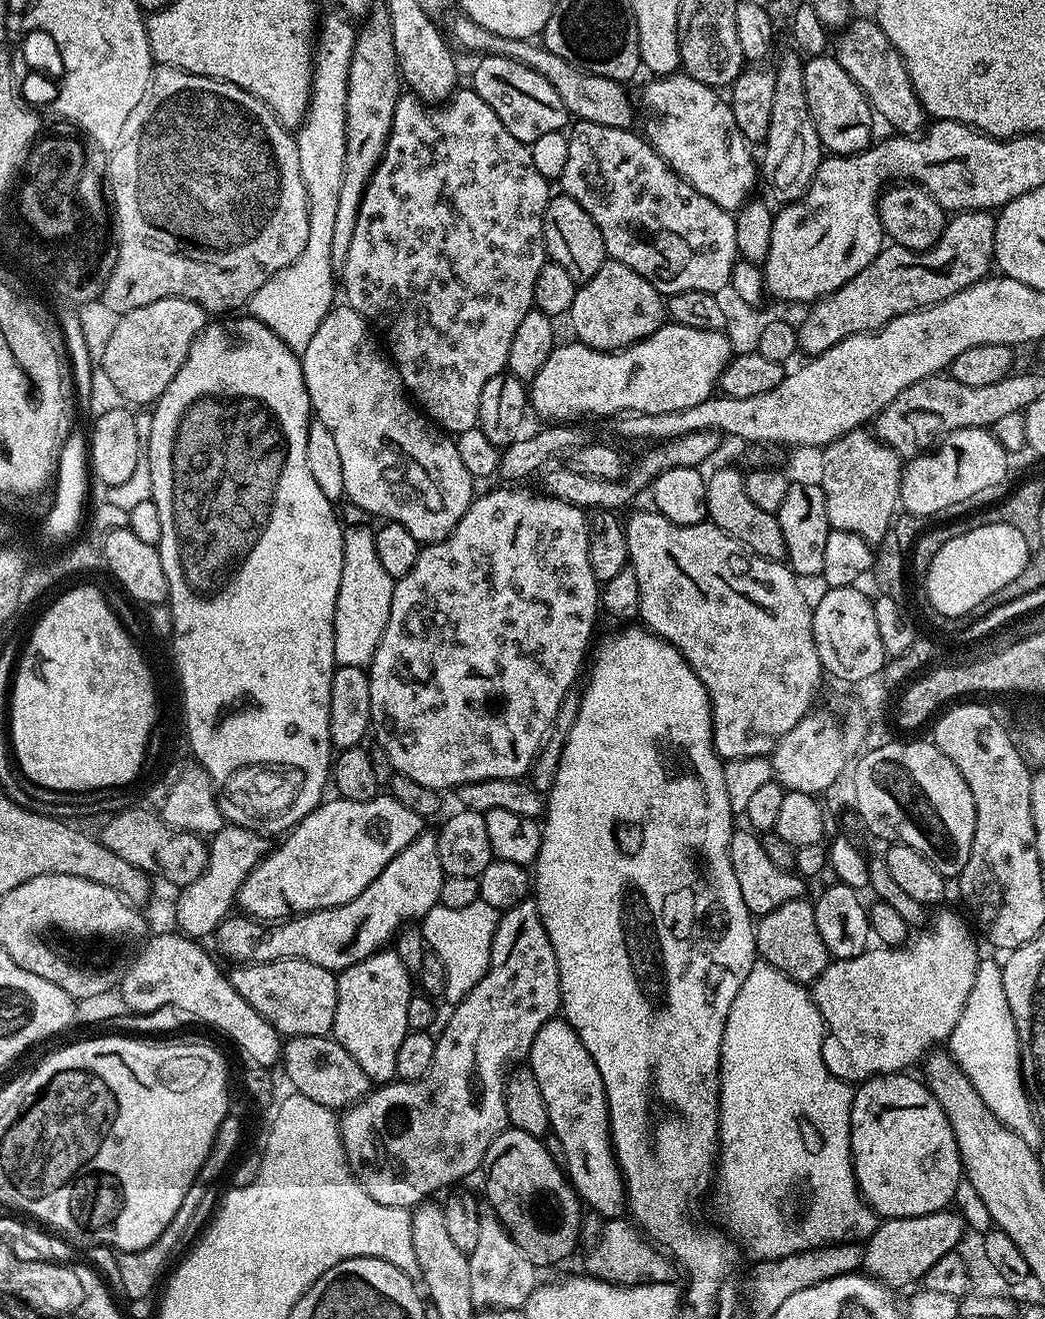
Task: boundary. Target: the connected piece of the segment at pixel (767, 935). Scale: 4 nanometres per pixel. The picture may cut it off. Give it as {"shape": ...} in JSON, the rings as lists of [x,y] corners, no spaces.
{"shape":[[[807,899],[786,902],[778,910],[770,910],[755,921],[756,954],[763,963],[774,966],[785,978],[797,980],[803,986],[811,985],[826,970],[830,957],[818,934],[818,922],[814,922],[814,910]]]}

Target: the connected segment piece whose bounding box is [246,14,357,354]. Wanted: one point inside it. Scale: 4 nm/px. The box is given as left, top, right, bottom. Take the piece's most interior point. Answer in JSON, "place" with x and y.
{"place":[293,302]}

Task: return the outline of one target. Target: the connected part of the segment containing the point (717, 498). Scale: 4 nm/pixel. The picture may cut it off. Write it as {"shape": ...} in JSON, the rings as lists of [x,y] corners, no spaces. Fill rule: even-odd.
{"shape":[[[720,468],[713,476],[707,477],[706,506],[708,507],[708,520],[716,524],[730,538],[734,538],[743,548],[748,548],[767,560],[783,561],[788,555],[786,538],[782,538],[782,526],[773,513],[761,510],[754,506],[750,498],[746,498],[744,481],[741,469]]]}

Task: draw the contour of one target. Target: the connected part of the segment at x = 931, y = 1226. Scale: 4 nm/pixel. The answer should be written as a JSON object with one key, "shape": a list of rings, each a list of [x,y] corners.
{"shape":[[[945,1210],[925,1216],[893,1216],[885,1219],[877,1227],[875,1234],[869,1236],[866,1241],[863,1267],[867,1275],[874,1280],[879,1280],[881,1284],[888,1285],[893,1290],[901,1290],[900,1288],[914,1283],[915,1280],[916,1283],[923,1281],[926,1270],[930,1270],[930,1266],[934,1266],[934,1262],[938,1262],[942,1254],[955,1252],[961,1247],[960,1239],[964,1236],[964,1220],[958,1213],[952,1211]]]}

